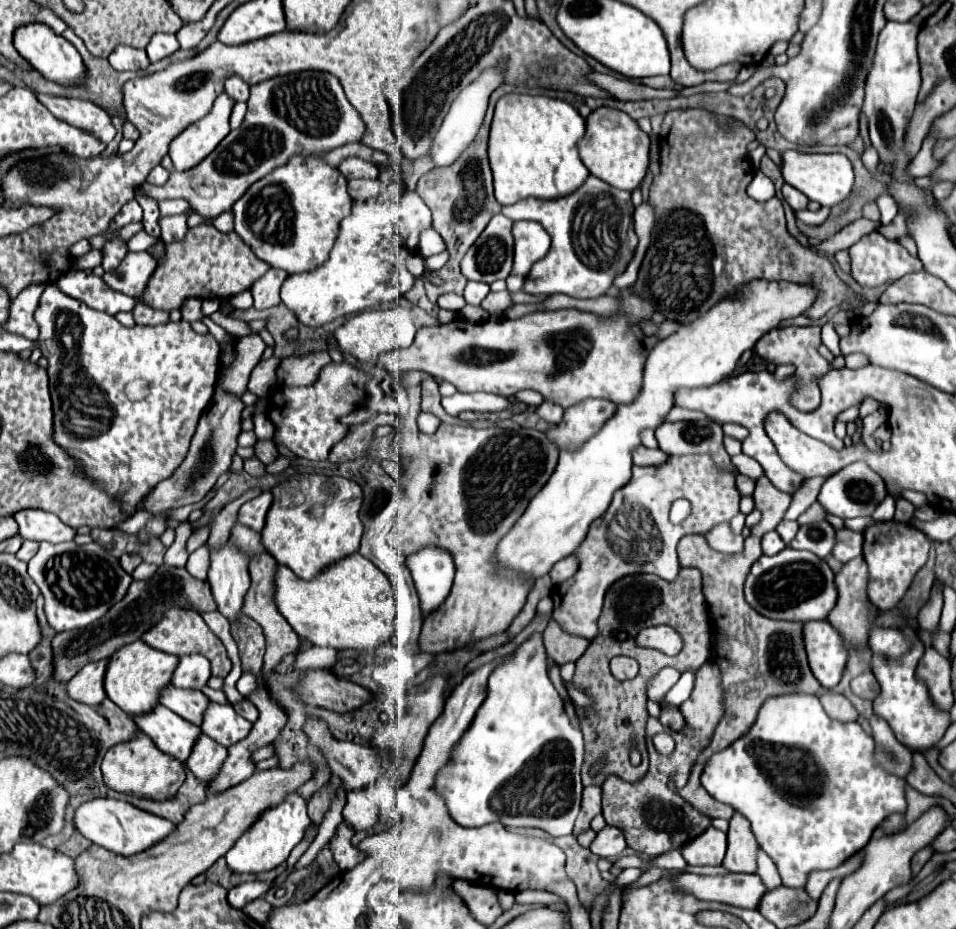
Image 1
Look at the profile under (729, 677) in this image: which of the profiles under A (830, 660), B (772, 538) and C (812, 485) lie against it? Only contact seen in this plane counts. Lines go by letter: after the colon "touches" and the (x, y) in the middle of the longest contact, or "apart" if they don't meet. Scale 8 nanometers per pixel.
A: touches (808, 661)
B: touches (760, 540)
C: touches (787, 508)

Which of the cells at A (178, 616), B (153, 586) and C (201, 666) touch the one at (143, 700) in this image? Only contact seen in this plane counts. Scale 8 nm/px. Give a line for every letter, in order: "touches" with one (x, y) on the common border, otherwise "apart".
A: touches (158, 649)
B: touches (123, 646)
C: touches (173, 670)

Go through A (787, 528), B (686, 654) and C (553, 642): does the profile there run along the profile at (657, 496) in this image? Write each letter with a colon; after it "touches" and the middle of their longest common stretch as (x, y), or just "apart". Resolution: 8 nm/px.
A: apart
B: touches (619, 580)
C: touches (569, 632)

